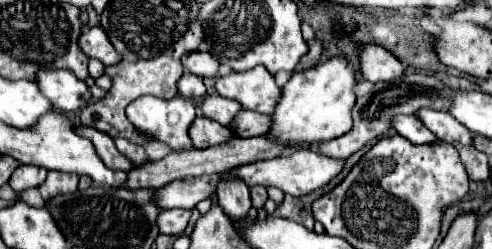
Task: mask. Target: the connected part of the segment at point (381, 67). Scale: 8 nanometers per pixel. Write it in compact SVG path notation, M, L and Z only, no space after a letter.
M364 45L360 53L362 75L364 79L378 83L378 81L394 81L404 75L406 65L402 65L390 51L378 45Z

